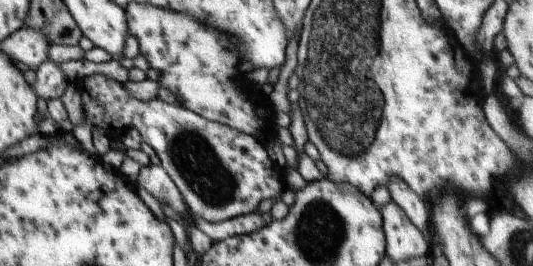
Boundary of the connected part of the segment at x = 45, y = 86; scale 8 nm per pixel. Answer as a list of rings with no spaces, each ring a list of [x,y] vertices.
[[[44,60],[35,72],[37,81],[32,87],[37,97],[47,101],[55,97],[61,98],[66,91],[66,86],[72,82],[64,75],[61,65],[52,60]]]

